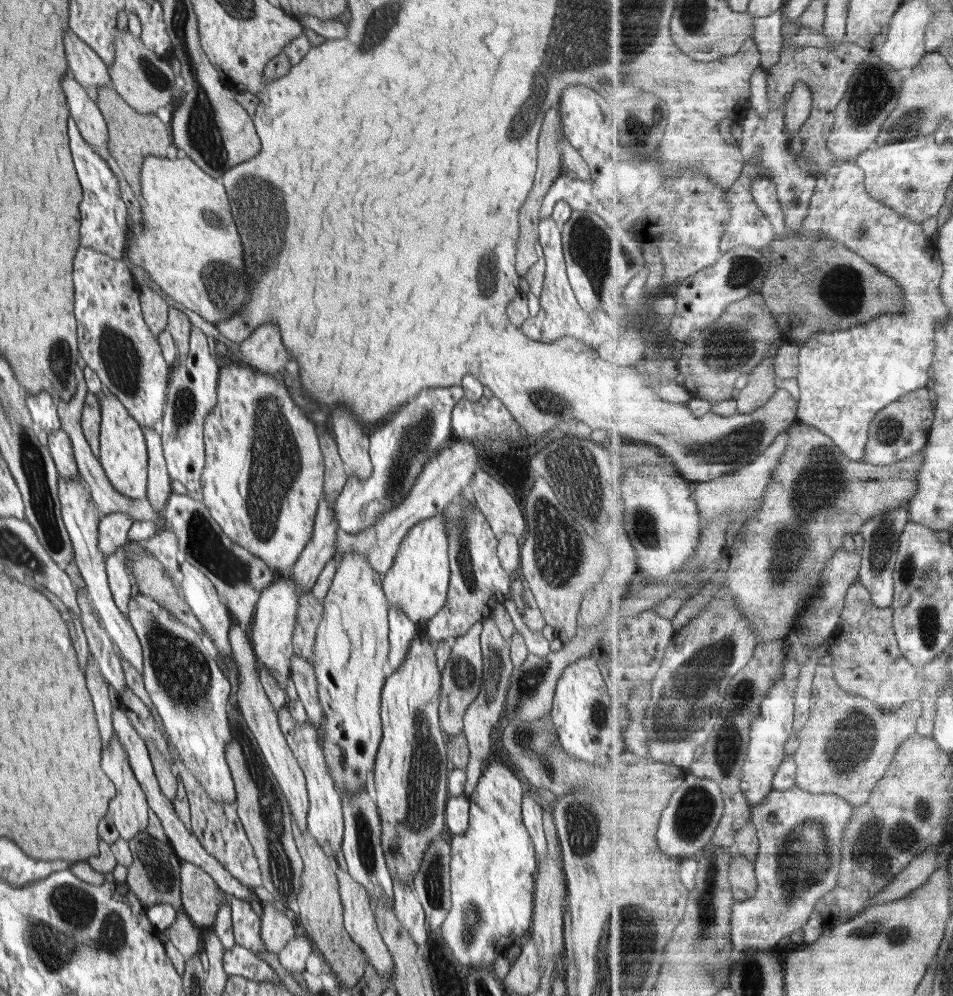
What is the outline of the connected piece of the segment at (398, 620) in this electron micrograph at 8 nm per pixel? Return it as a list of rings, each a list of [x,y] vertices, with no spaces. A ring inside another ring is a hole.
[[[389,608],[389,655],[387,664],[390,667],[388,672],[396,671],[398,666],[402,666],[404,658],[408,656],[408,648],[412,644],[417,625],[407,618],[400,609]]]

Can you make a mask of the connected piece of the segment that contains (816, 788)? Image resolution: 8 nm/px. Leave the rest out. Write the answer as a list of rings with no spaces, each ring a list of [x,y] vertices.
[[[824,664],[817,665],[811,692],[811,717],[800,732],[802,746],[794,754],[799,766],[798,785],[816,794],[840,794],[854,806],[862,806],[870,802],[870,796],[875,793],[870,792],[870,788],[878,787],[880,780],[888,776],[904,742],[918,732],[920,718],[924,716],[924,704],[917,700],[904,704],[899,709],[886,709],[871,698],[846,690],[836,678],[833,665]]]

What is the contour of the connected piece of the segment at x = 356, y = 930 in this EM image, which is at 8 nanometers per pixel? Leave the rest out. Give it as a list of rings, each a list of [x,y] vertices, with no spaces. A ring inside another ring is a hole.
[[[334,865],[335,875],[339,882],[339,895],[341,896],[341,903],[343,904],[344,926],[346,932],[350,934],[350,939],[362,950],[367,962],[376,968],[376,972],[380,976],[388,976],[391,980],[392,970],[394,970],[394,961],[389,954],[388,948],[385,946],[377,922],[375,921],[375,912],[370,906],[368,899],[368,892],[361,885],[358,885],[349,875],[346,870],[346,865]]]

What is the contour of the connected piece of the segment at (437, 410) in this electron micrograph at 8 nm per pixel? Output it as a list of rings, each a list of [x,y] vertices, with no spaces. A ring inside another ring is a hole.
[[[461,386],[429,387],[418,397],[400,406],[398,412],[384,424],[376,426],[369,434],[369,456],[373,467],[369,478],[348,477],[341,493],[335,500],[336,524],[349,533],[358,533],[376,523],[378,515],[400,505],[406,493],[420,476],[423,465],[440,449],[453,440],[452,411],[465,398]]]

